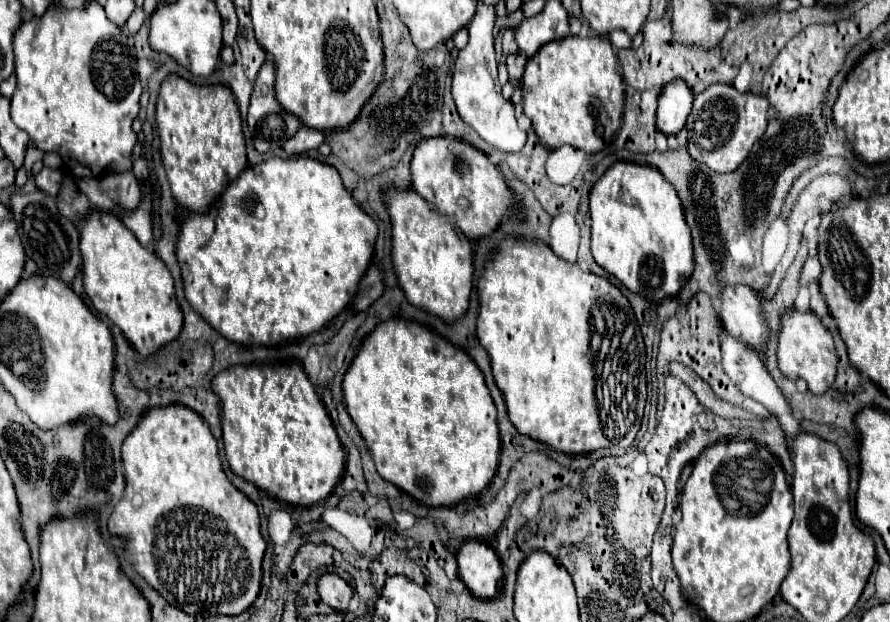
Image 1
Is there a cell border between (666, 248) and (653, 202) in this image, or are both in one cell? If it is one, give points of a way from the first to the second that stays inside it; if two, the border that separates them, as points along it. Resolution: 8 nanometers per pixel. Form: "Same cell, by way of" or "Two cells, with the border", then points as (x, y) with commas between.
Same cell, by way of (659, 221)

